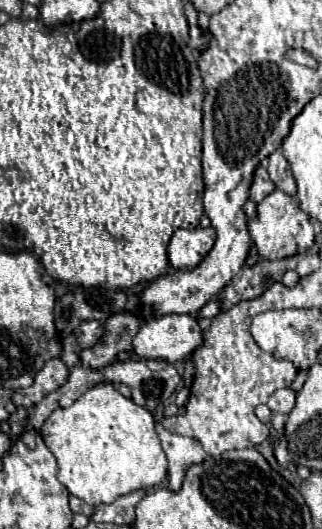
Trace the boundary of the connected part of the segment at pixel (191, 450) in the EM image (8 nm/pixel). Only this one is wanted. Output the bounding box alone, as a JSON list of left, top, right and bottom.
[156,423,206,491]

